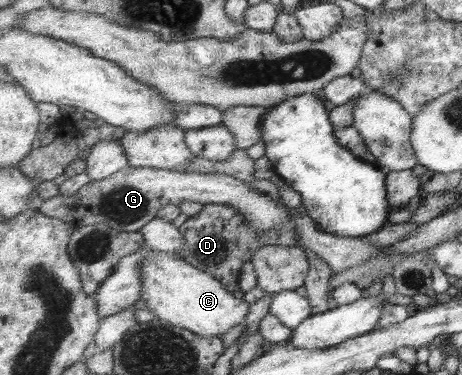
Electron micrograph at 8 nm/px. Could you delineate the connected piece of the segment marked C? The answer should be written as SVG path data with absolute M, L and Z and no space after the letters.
M147 246L144 249L149 251L149 255L144 258L142 270L140 270L143 275L143 299L147 309L151 310L156 318L193 331L202 337L220 336L230 329L234 329L236 325L245 325L251 311L250 305L244 298L228 291L228 288L219 279L206 271L196 269L190 263L184 262L176 252L153 251Z

